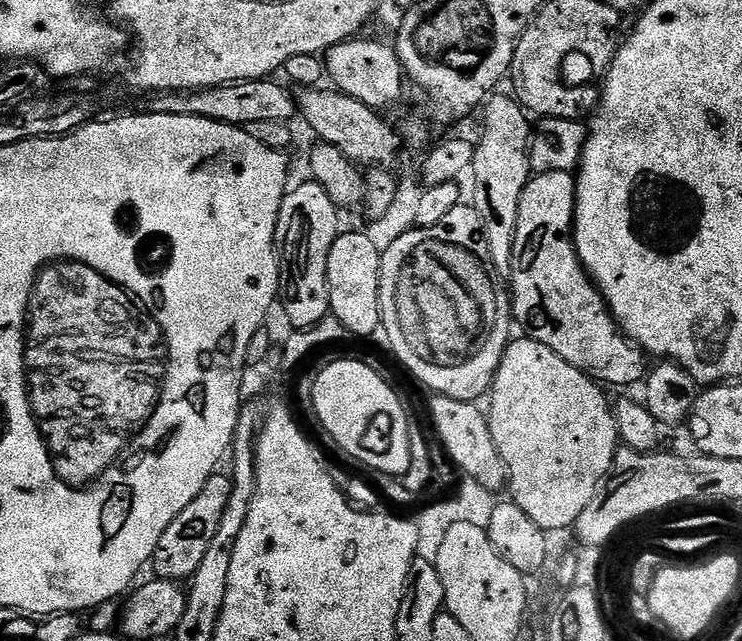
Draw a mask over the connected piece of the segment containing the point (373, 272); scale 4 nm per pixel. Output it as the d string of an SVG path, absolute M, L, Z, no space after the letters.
M341 231L330 250L326 266L330 312L349 333L372 336L381 327L380 318L380 251L370 242L367 231Z

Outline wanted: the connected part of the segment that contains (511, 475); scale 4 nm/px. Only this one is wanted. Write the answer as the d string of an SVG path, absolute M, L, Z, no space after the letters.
M531 338L523 339L513 339L504 350L486 400L486 415L494 446L498 446L502 462L506 462L506 488L512 491L511 499L522 506L545 533L553 534L575 525L582 510L586 510L612 471L618 451L616 413L610 400L608 404L605 389L591 376L570 366L570 362L554 354L550 346L542 346L542 342Z

